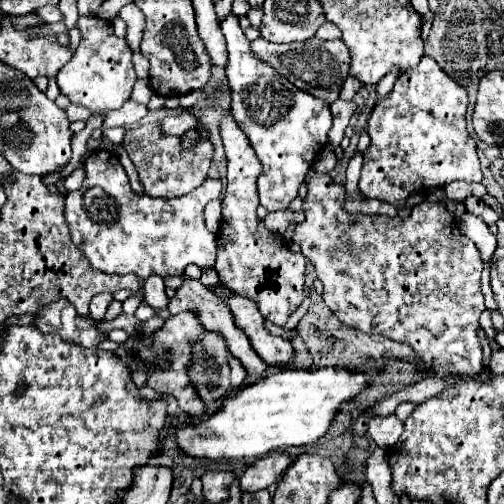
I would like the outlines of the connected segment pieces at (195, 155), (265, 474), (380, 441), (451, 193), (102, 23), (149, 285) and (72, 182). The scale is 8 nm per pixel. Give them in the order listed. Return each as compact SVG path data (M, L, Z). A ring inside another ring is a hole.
M159 122L135 126L125 132L123 144L137 168L139 180L143 184L143 194L151 198L175 198L191 192L191 188L197 188L207 178L207 170L213 158L213 142L201 136L195 144L191 144L191 148L183 148L181 142L183 140L179 136L163 134Z
M267 454L259 458L255 464L251 464L243 476L239 478L239 488L241 492L259 492L269 486L273 486L279 476L285 472L285 468L291 466L289 454Z
M395 414L387 418L371 418L367 424L369 440L373 440L379 448L385 448L385 450L397 444L401 432L403 432L403 422Z
M453 182L445 186L445 196L447 200L464 201L469 196L483 196L487 194L483 184L473 184L473 182Z
M79 18L81 44L77 46L73 58L59 70L57 86L73 104L83 104L93 114L105 114L109 110L121 108L133 90L137 74L131 64L131 50L123 38L113 34L113 26L101 18Z
M149 276L147 280L143 280L143 300L155 310L155 312L161 312L167 308L169 304L169 298L165 294L165 284L163 284L163 278L159 276Z
M79 166L77 170L73 170L73 172L63 180L63 188L65 188L65 192L71 192L71 190L79 188L81 182L83 182L83 168Z

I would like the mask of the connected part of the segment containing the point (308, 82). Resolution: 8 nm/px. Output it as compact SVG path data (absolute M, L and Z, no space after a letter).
M257 38L251 42L251 46L253 46L253 52L261 56L261 60L271 64L281 76L291 80L291 84L295 84L297 88L325 100L327 104L339 98L339 90L349 74L349 52L343 40L327 42L327 40L311 38L303 44L273 44L263 38Z

